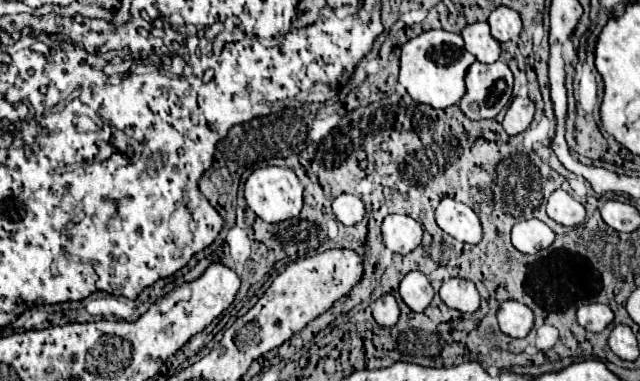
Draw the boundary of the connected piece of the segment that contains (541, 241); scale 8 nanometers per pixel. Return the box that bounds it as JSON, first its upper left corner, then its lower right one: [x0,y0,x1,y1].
[512,219,556,255]

